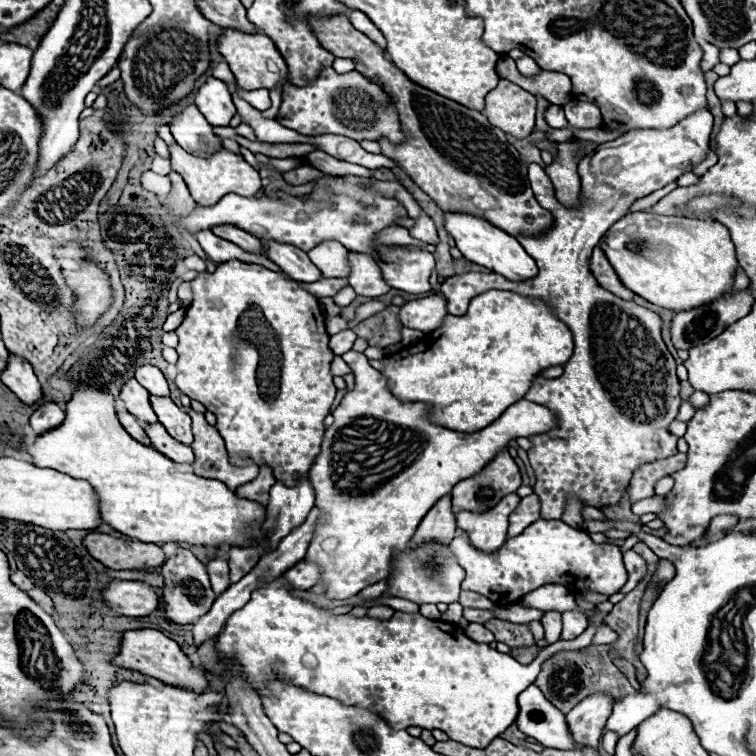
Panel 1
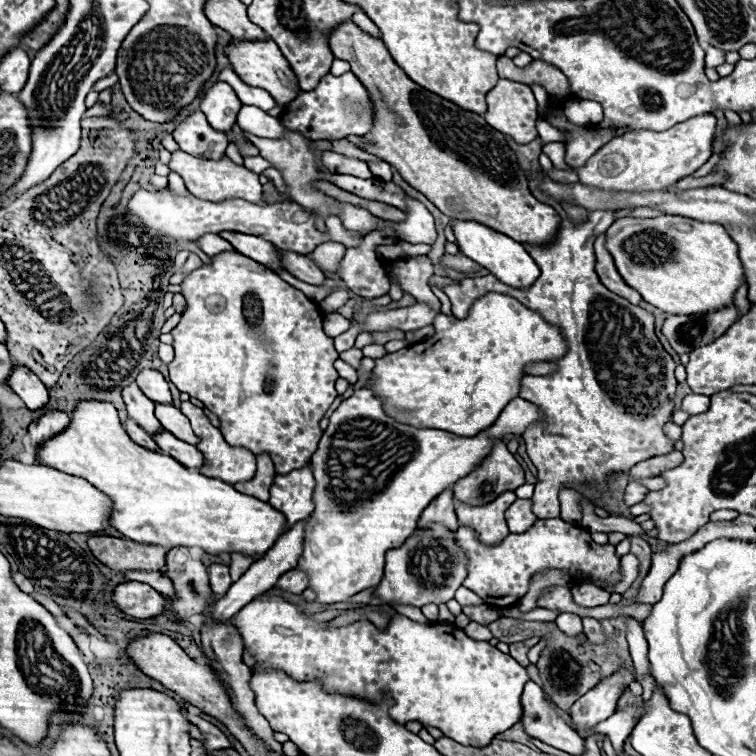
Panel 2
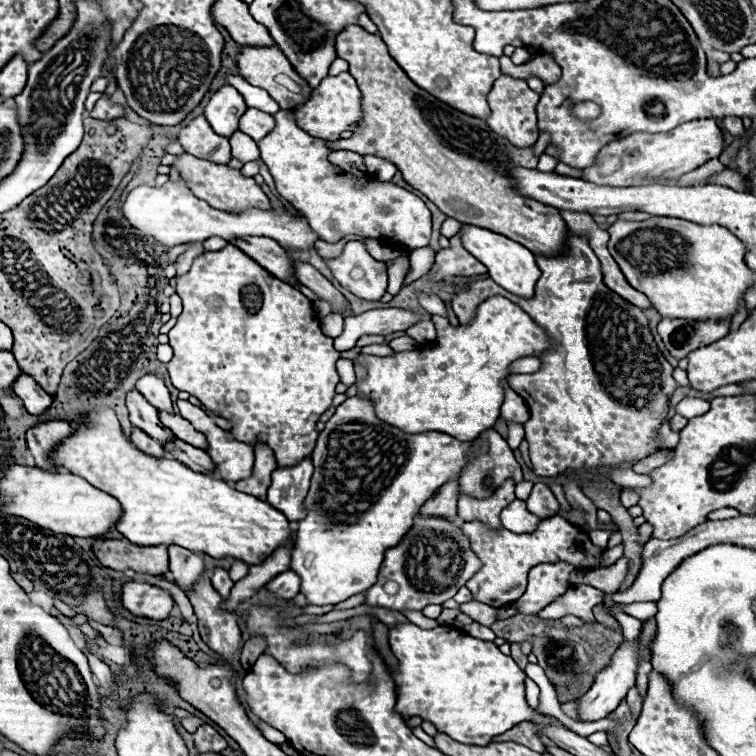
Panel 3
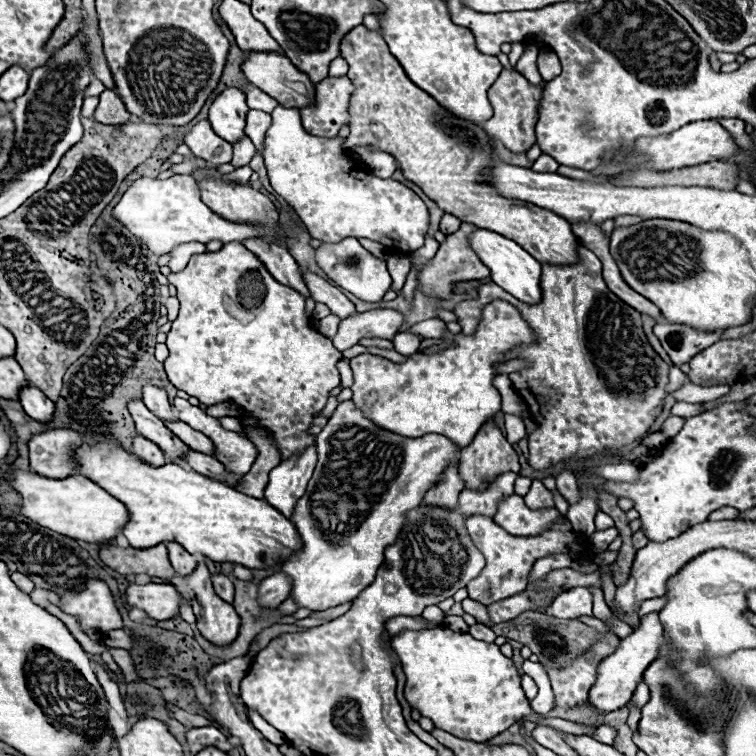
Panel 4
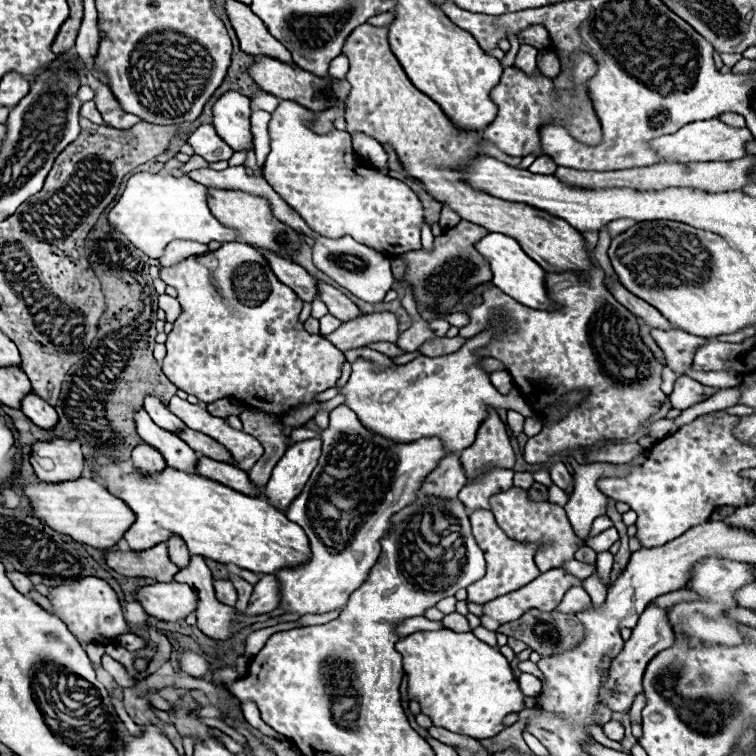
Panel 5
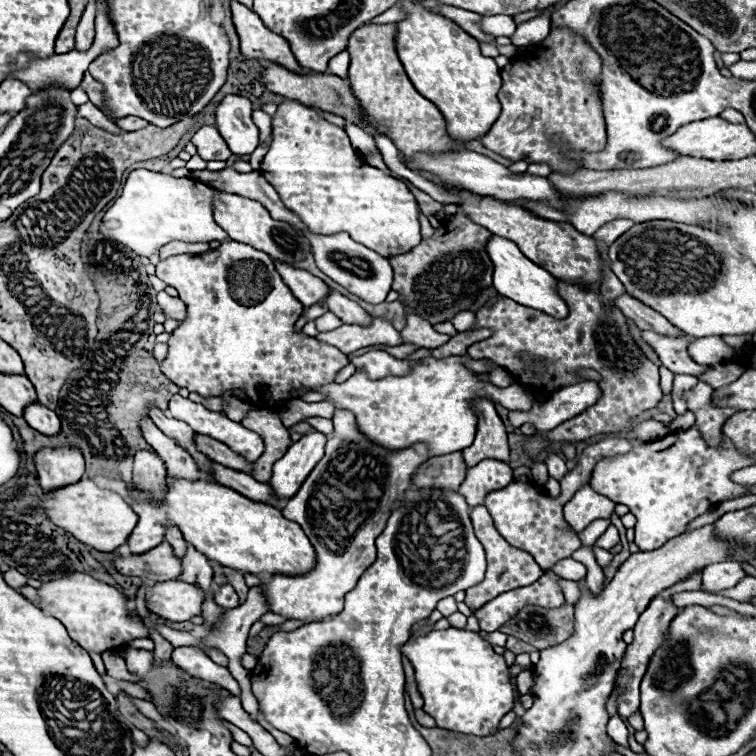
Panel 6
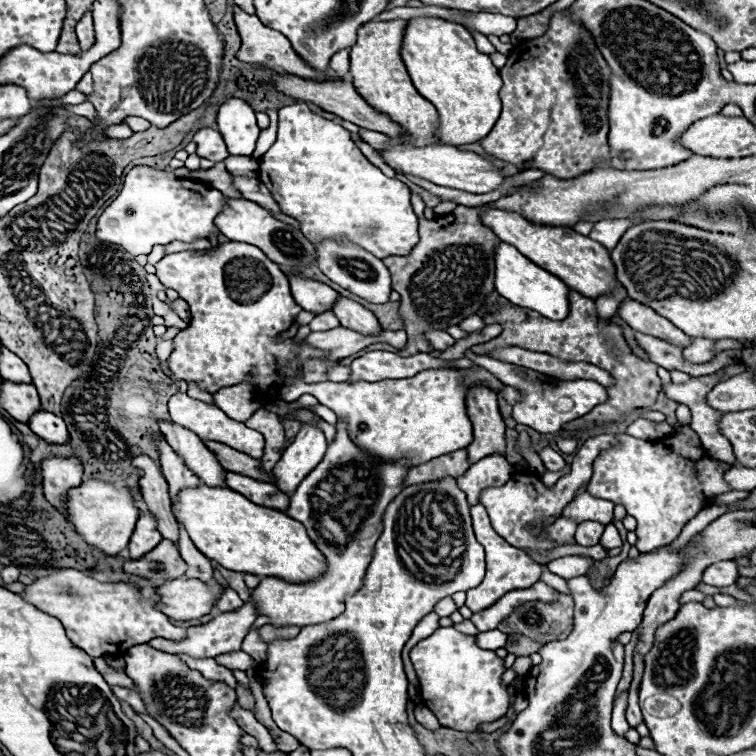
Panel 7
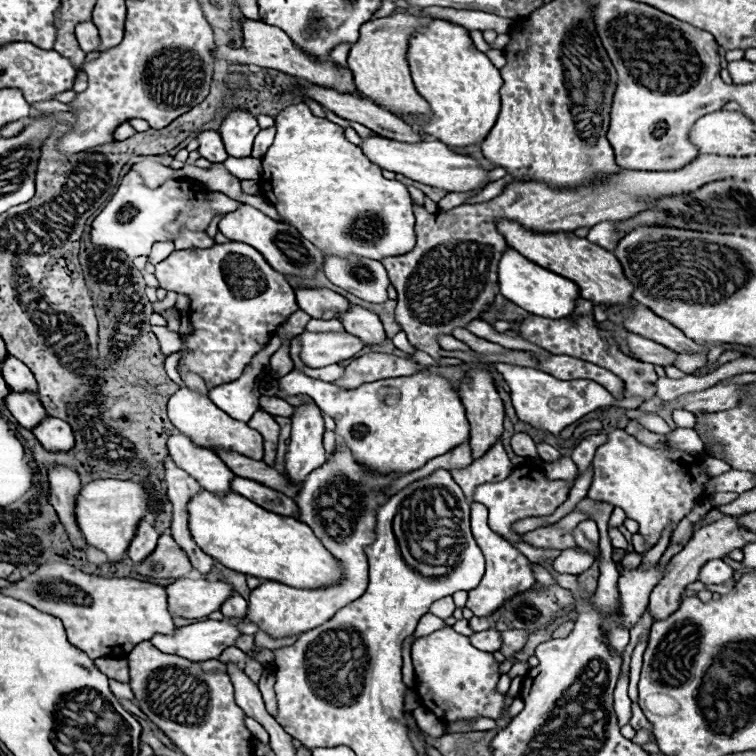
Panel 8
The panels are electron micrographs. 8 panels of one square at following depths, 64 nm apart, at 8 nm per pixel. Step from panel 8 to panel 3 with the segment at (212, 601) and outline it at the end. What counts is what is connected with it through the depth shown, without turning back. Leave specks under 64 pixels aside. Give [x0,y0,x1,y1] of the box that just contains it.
[120,582,174,620]

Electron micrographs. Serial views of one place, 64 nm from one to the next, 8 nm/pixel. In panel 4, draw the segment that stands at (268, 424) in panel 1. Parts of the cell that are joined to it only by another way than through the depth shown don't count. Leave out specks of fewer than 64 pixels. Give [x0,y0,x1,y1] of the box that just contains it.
[164,242,344,458]

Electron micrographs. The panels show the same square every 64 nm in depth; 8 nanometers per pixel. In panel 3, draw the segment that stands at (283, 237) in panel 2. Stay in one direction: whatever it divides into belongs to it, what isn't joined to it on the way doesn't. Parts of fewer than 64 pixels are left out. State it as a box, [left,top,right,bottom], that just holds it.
[124,180,318,252]

